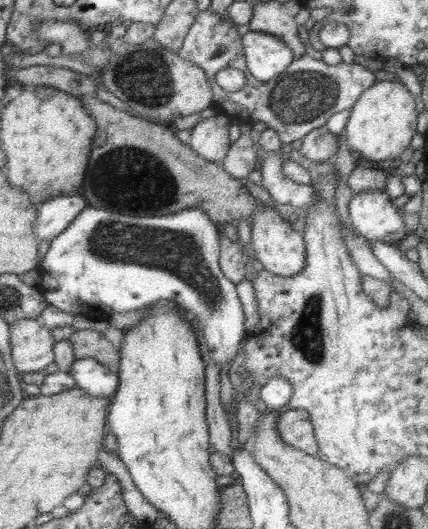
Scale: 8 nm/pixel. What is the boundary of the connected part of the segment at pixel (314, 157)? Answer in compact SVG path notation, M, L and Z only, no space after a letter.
M326 126L309 130L302 138L300 153L313 162L331 161L337 151L336 136Z

